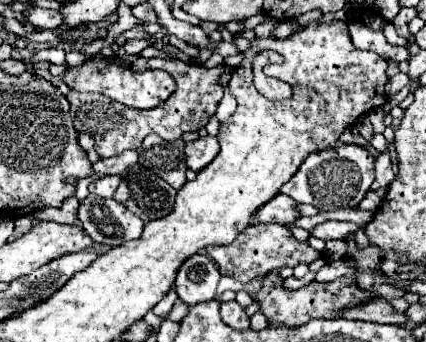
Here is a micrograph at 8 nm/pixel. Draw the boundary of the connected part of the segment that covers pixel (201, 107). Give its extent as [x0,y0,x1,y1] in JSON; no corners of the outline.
[67,56,227,158]

